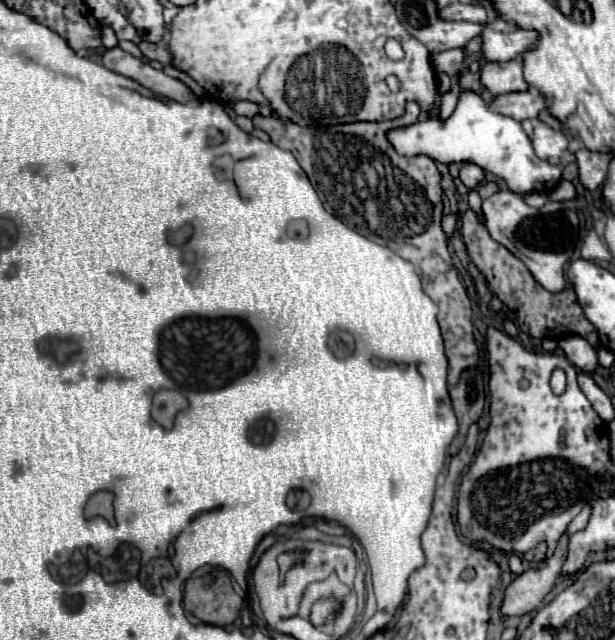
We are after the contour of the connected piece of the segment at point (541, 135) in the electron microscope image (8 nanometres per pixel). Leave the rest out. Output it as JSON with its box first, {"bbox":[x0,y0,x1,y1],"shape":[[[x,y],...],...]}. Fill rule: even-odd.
{"bbox":[533,123,571,165],"shape":[[[537,123],[535,125],[535,133],[533,133],[533,145],[535,145],[535,153],[539,159],[545,159],[553,165],[563,163],[563,159],[567,159],[571,153],[567,151],[567,137],[551,127],[547,127],[545,123]]]}

